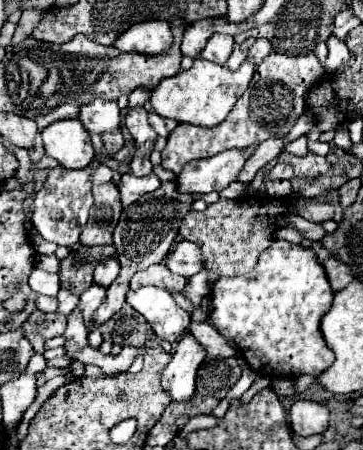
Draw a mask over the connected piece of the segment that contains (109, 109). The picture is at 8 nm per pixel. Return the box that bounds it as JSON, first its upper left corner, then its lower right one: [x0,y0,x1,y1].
[79,99,119,133]

